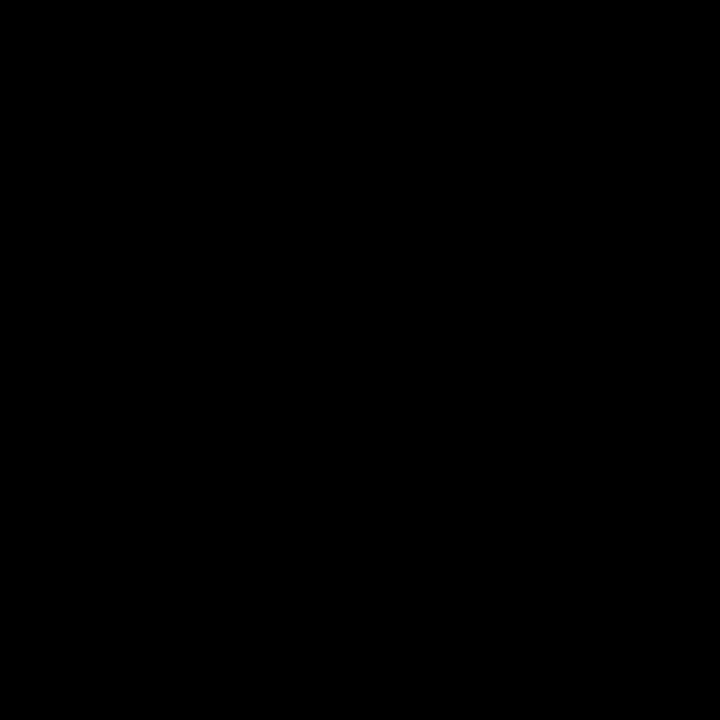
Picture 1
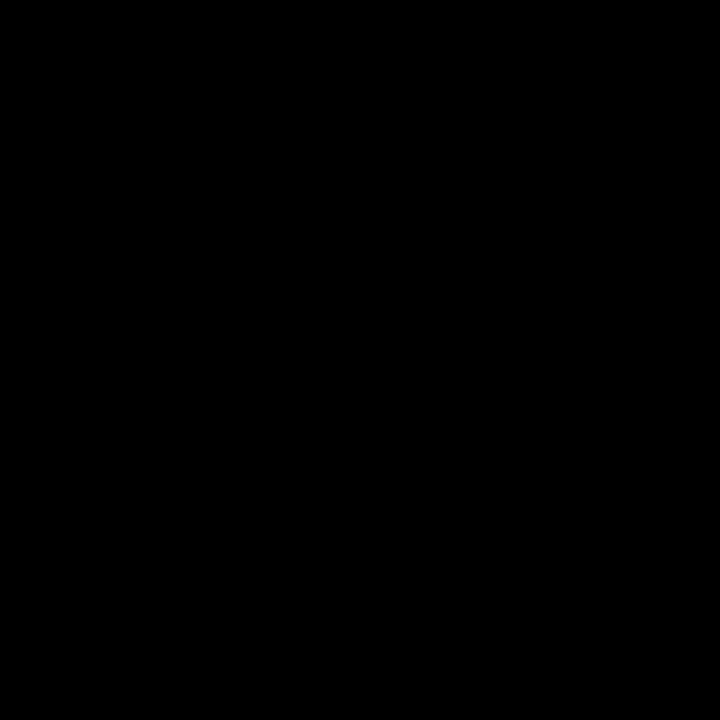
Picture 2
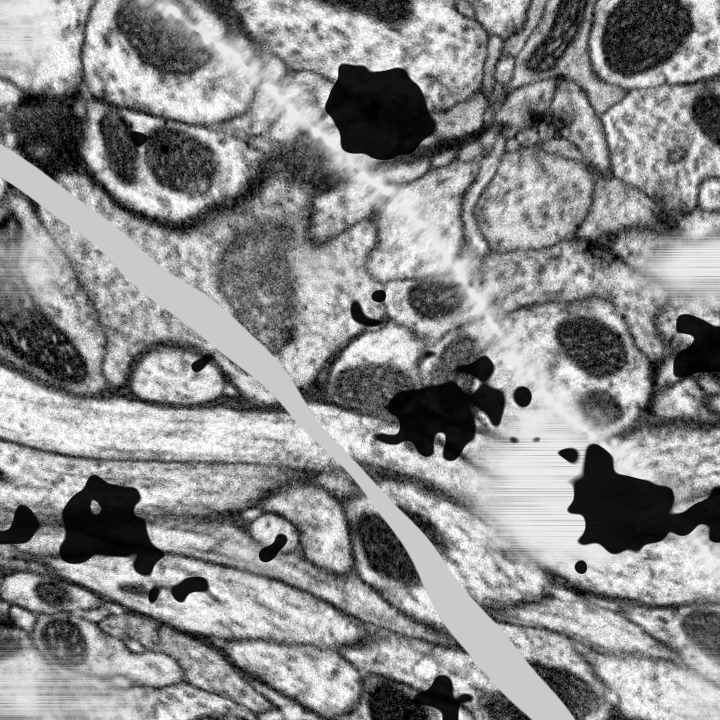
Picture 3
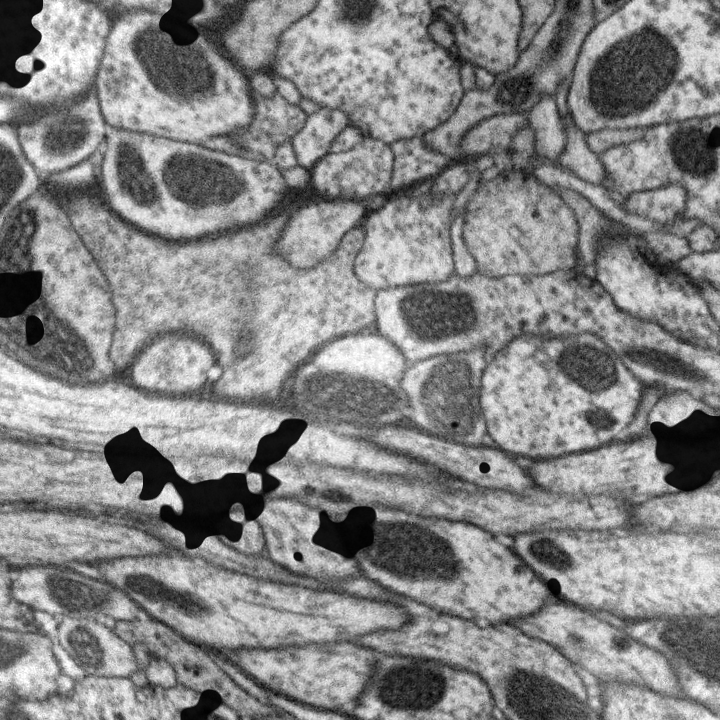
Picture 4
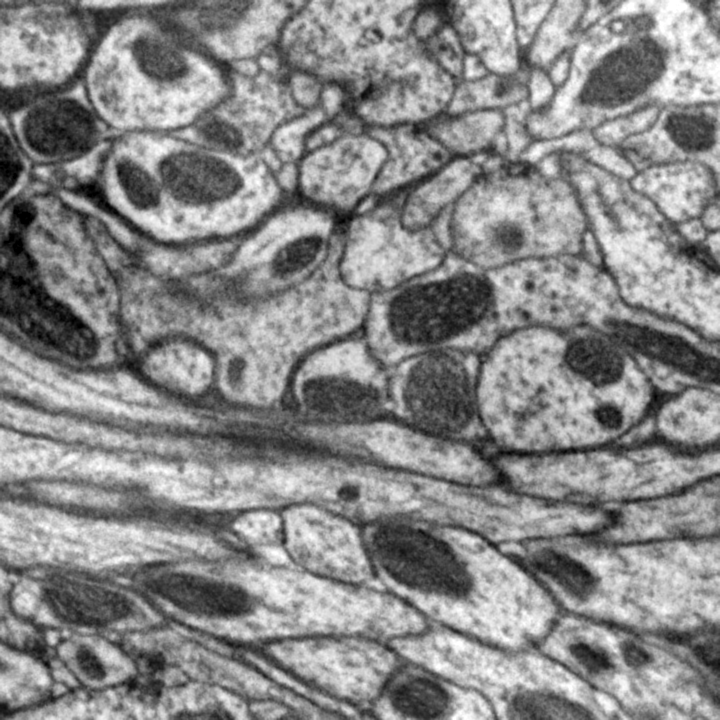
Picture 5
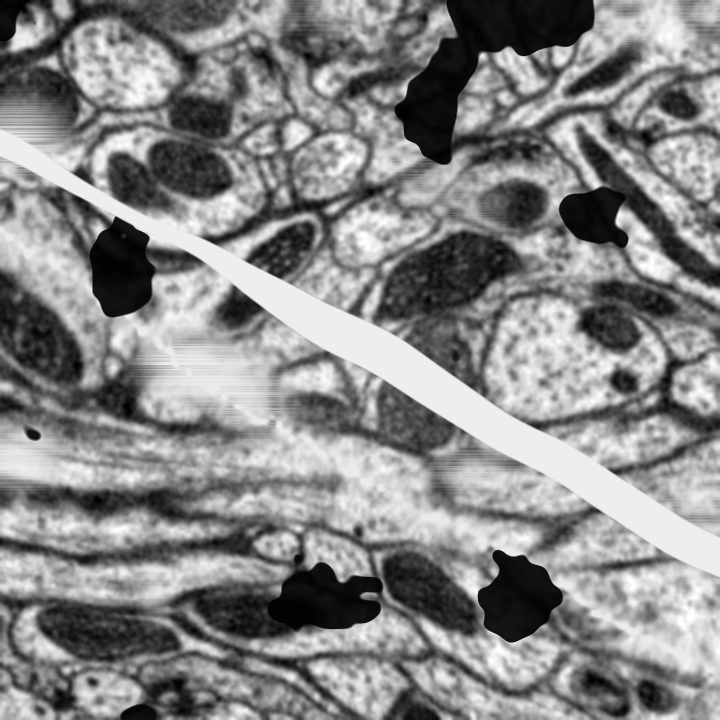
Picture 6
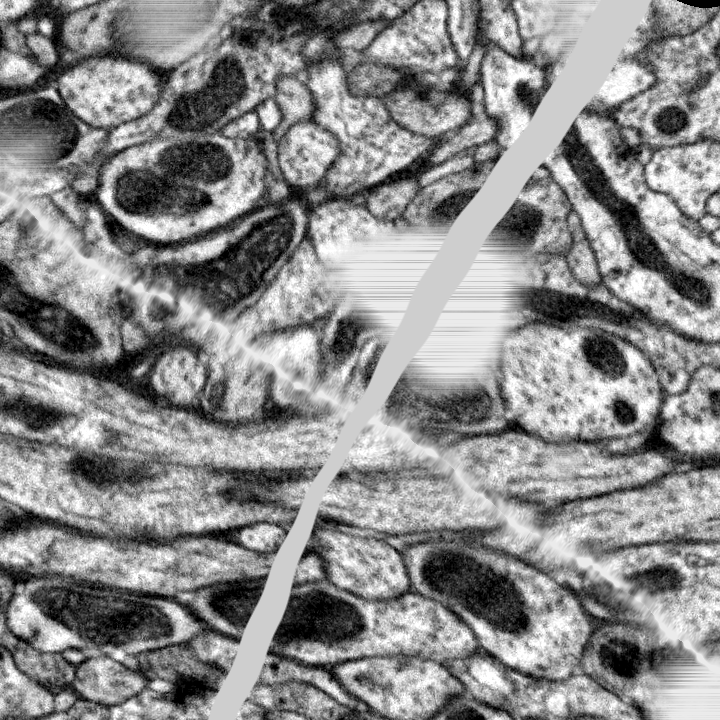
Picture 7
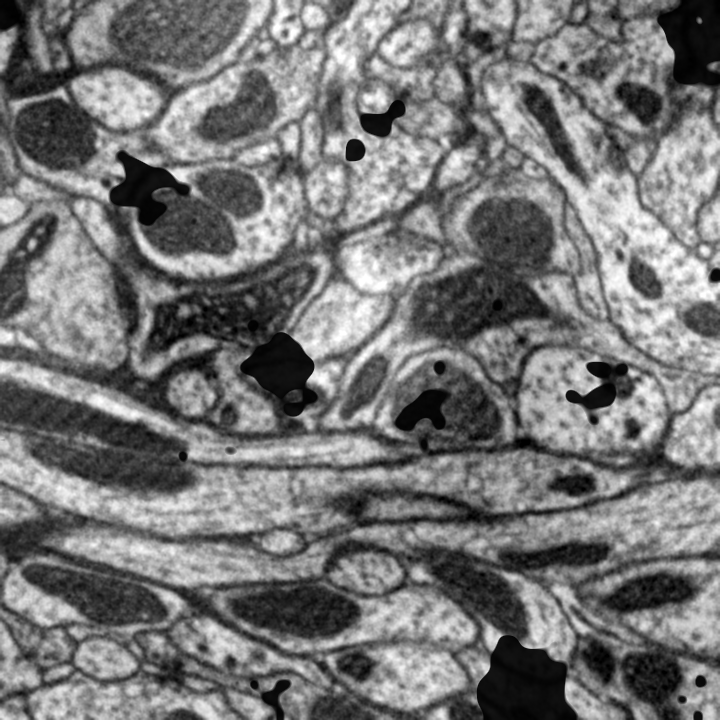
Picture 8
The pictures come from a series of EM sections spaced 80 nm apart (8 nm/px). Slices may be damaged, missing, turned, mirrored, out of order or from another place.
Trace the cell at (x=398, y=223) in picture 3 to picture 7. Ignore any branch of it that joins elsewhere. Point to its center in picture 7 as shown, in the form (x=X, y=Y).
(x=342, y=236)

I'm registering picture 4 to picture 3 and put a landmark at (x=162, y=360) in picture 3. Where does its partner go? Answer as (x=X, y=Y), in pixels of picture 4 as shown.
(x=161, y=339)

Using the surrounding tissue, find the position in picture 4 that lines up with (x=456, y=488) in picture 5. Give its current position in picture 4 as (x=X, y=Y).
(x=470, y=491)

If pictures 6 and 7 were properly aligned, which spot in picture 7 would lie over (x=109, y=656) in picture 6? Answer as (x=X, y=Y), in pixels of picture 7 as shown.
(x=104, y=639)

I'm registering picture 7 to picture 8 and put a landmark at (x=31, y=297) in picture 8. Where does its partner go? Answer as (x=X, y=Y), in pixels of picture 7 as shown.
(x=24, y=290)

